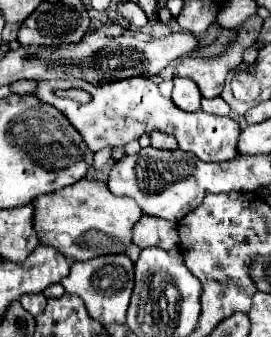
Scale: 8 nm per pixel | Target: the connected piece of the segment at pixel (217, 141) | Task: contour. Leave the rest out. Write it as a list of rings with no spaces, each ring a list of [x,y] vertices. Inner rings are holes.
[[[142,76],[118,80],[104,86],[94,86],[84,80],[44,80],[38,82],[38,88],[34,92],[42,102],[52,104],[58,108],[64,116],[68,116],[70,124],[82,134],[84,142],[92,152],[98,152],[106,146],[126,146],[130,140],[136,140],[142,132],[162,130],[166,134],[172,134],[180,148],[186,152],[194,152],[200,160],[208,162],[222,162],[222,160],[234,160],[240,156],[238,152],[238,138],[240,138],[240,126],[228,116],[216,116],[208,114],[204,110],[200,112],[184,112],[180,110],[170,98],[164,98],[158,92],[158,86]],[[56,90],[86,90],[92,98],[86,104],[80,104],[70,98],[62,98],[56,94]]]

